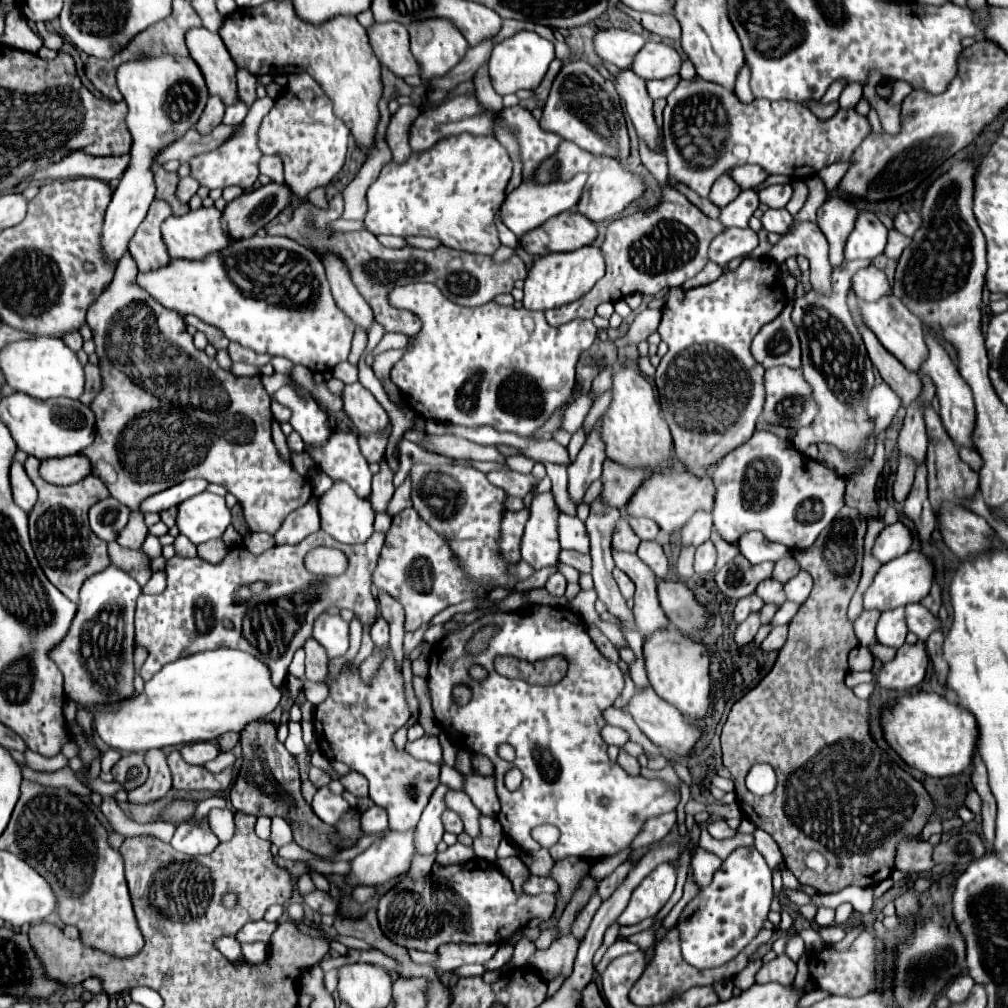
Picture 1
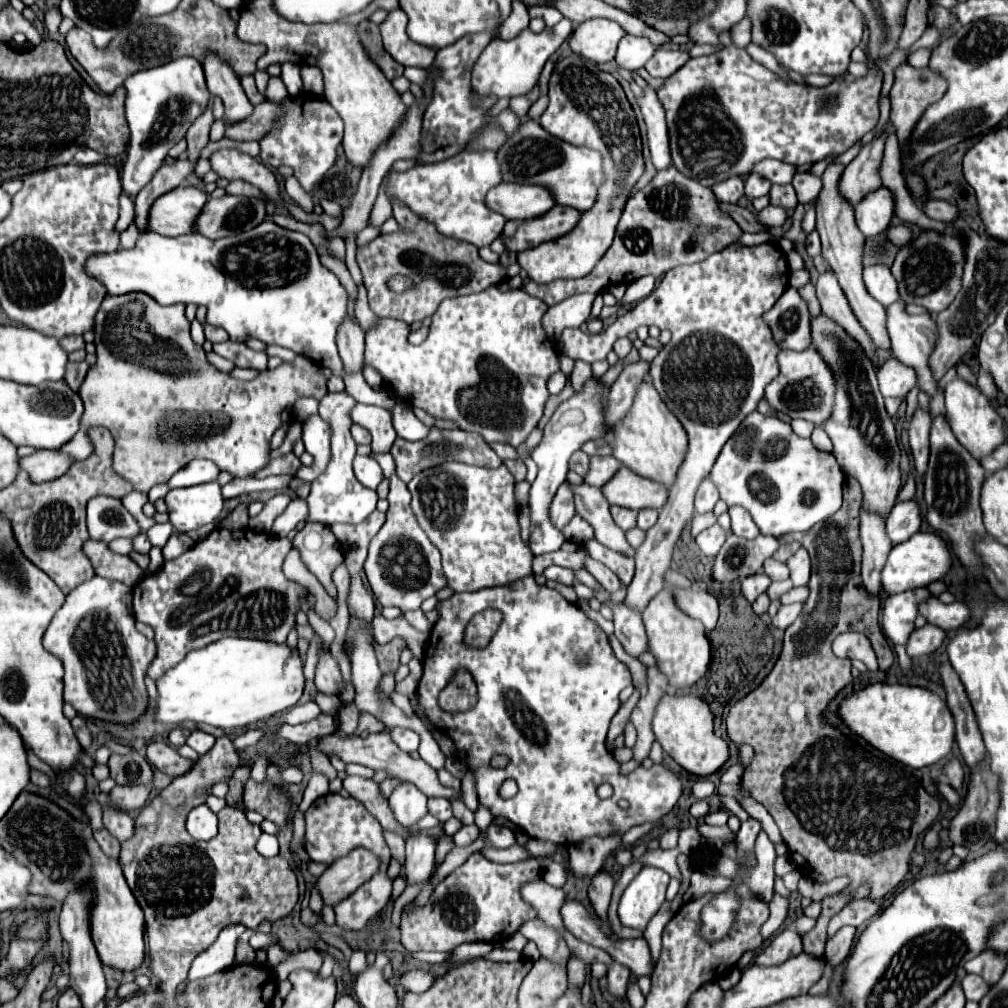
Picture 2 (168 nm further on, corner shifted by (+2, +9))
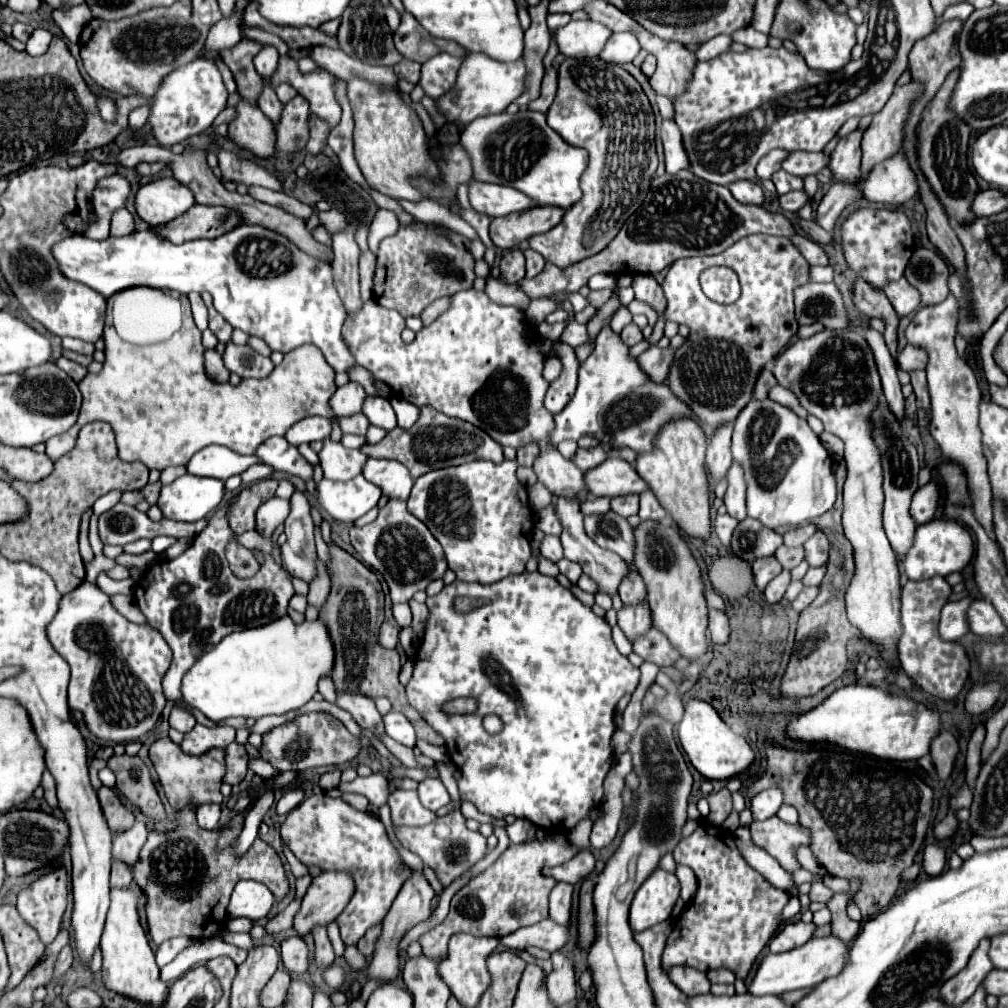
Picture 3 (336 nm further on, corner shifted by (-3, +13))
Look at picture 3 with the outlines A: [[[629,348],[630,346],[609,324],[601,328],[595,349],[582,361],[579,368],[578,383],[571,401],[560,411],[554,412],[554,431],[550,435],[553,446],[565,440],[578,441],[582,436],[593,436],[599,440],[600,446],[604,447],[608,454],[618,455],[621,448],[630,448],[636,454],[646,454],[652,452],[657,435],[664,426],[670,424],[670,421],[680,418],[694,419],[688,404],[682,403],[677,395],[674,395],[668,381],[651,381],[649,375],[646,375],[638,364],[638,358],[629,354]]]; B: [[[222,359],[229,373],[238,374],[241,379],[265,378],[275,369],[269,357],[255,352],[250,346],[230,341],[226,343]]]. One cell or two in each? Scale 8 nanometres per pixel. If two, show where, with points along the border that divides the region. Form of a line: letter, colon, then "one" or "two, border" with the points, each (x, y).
A: one
B: one

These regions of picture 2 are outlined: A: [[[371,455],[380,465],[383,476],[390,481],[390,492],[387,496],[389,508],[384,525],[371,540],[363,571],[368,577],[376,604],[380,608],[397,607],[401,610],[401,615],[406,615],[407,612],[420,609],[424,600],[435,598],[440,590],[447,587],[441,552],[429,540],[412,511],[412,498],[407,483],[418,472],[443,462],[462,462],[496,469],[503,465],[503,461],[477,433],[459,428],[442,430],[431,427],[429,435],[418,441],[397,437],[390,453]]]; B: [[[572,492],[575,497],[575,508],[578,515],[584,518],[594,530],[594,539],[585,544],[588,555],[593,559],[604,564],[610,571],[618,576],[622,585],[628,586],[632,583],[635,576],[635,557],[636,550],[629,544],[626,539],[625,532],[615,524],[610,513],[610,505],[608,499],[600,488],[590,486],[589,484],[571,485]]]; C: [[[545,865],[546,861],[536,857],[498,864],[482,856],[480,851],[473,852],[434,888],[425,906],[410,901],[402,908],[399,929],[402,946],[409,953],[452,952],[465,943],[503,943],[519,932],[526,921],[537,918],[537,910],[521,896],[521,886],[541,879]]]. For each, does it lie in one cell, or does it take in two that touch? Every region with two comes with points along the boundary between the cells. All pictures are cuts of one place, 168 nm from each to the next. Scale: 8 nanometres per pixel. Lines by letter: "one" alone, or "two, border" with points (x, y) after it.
A: two, border (390, 452), (397, 477), (406, 483)
B: two, border (594, 539), (614, 550), (634, 559)
C: one

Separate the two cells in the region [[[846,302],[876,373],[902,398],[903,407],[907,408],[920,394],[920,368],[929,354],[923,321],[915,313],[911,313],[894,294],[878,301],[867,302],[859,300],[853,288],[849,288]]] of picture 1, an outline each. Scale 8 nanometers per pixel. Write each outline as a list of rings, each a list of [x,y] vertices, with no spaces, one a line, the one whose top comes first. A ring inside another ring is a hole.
[[[849,288],[846,302],[851,317],[854,318],[854,324],[858,326],[862,340],[864,340],[864,346],[876,373],[902,398],[903,407],[907,408],[910,402],[917,400],[917,395],[920,394],[922,386],[920,373],[906,369],[890,351],[883,347],[878,336],[869,327],[866,327],[861,318],[859,299],[853,288]]]
[[[894,294],[874,302],[859,300],[859,307],[863,323],[878,336],[883,347],[890,351],[906,369],[920,373],[920,368],[929,354],[923,321],[915,313],[911,313]]]

